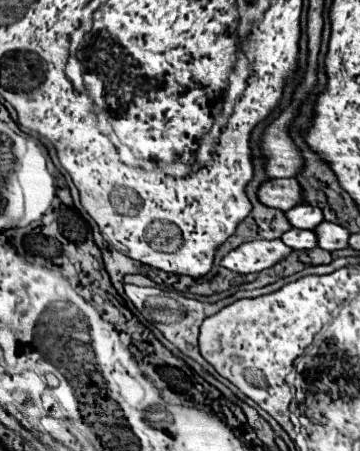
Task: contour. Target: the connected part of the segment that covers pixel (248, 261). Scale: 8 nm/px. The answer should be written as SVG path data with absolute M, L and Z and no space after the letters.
M282 239L272 241L248 241L232 249L224 259L222 265L236 273L260 273L278 261L286 259L292 253Z

